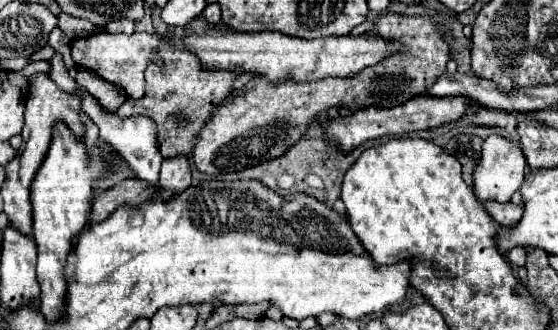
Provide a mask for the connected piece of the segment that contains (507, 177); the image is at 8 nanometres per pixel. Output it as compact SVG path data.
M490 135L484 141L480 163L474 169L476 197L486 199L486 201L506 203L520 189L520 185L524 181L524 175L526 175L526 159L524 159L522 149L518 145L514 145L514 143L510 143L508 139L504 139L502 135Z

